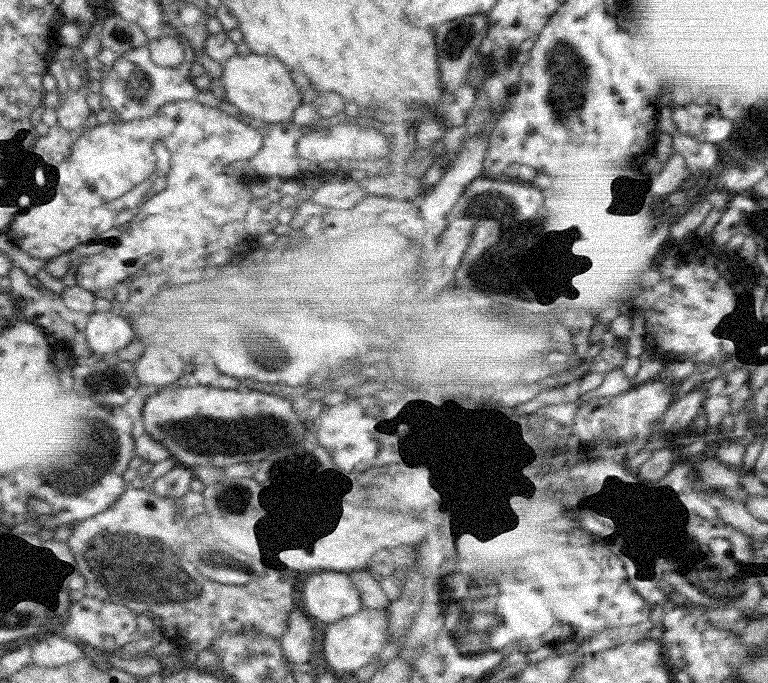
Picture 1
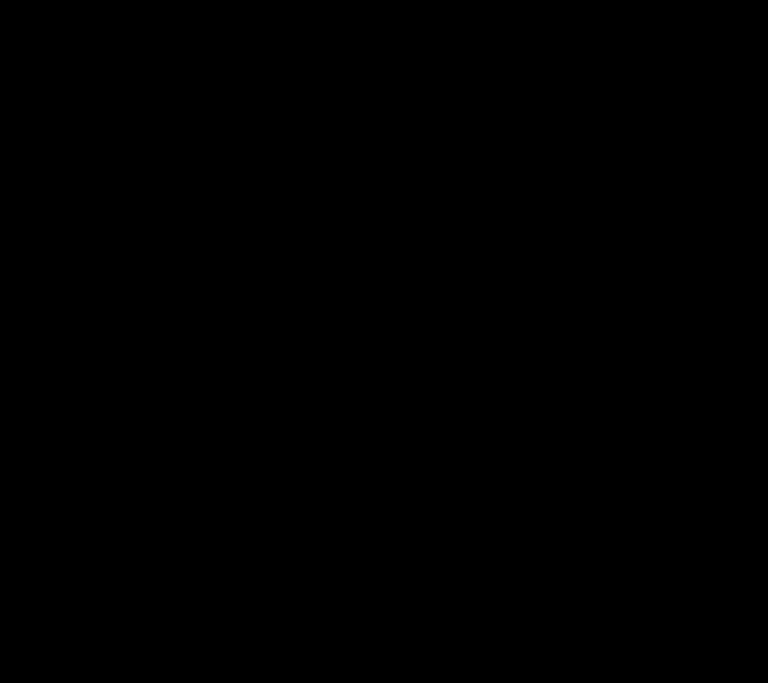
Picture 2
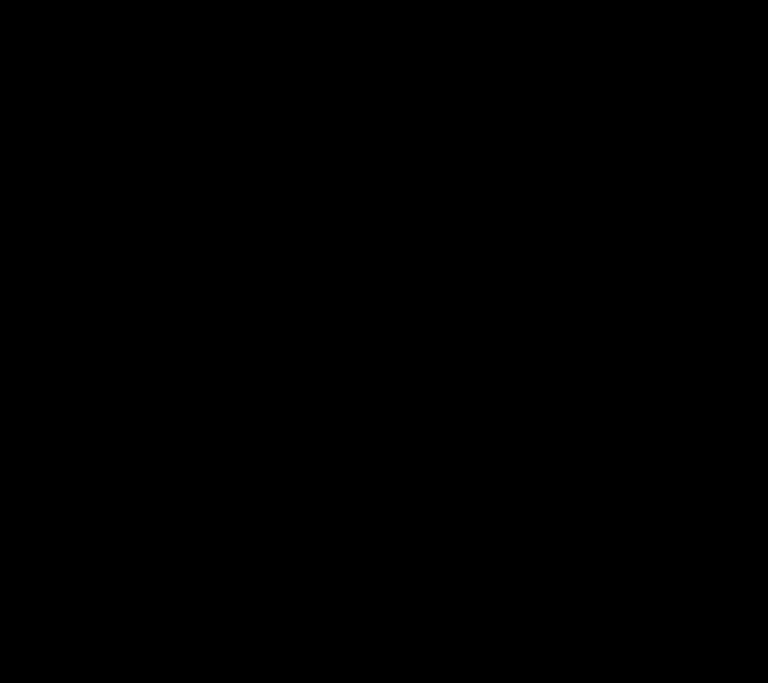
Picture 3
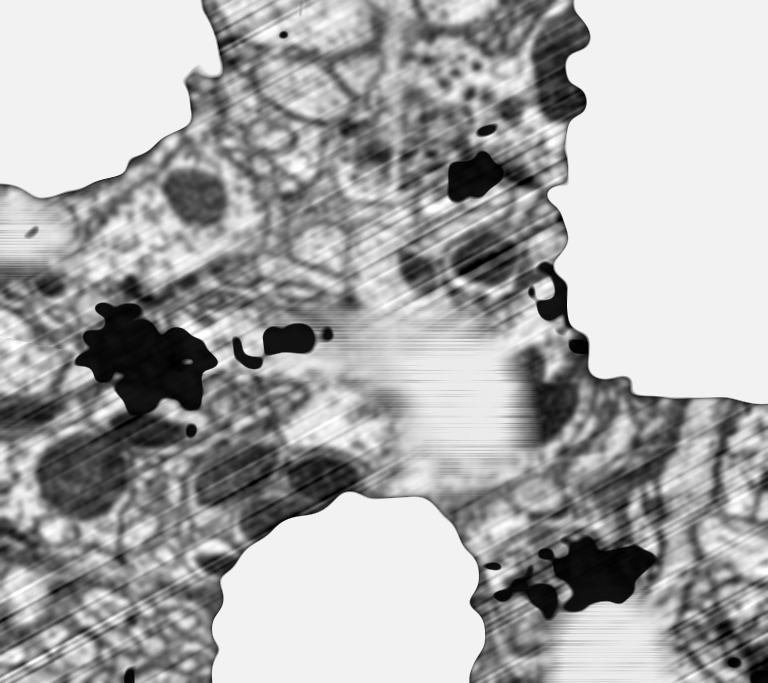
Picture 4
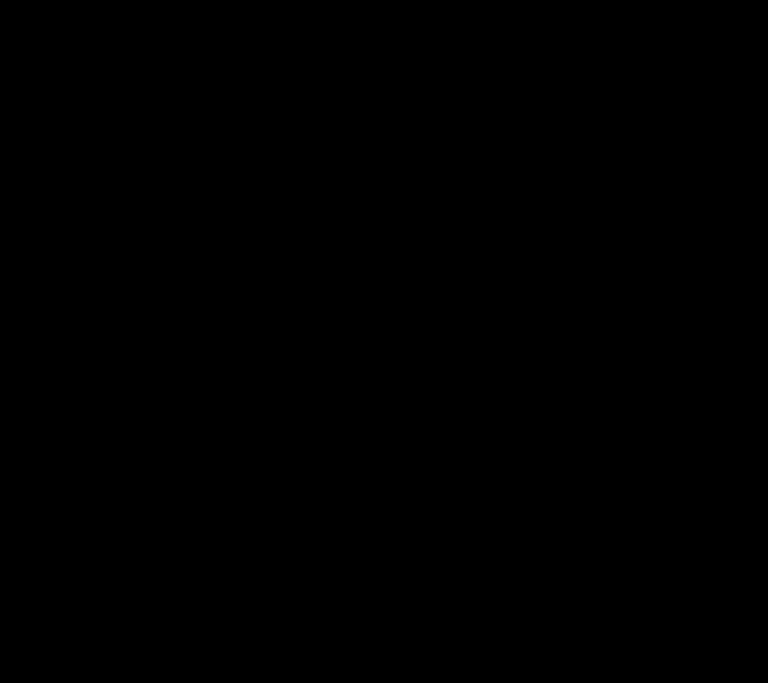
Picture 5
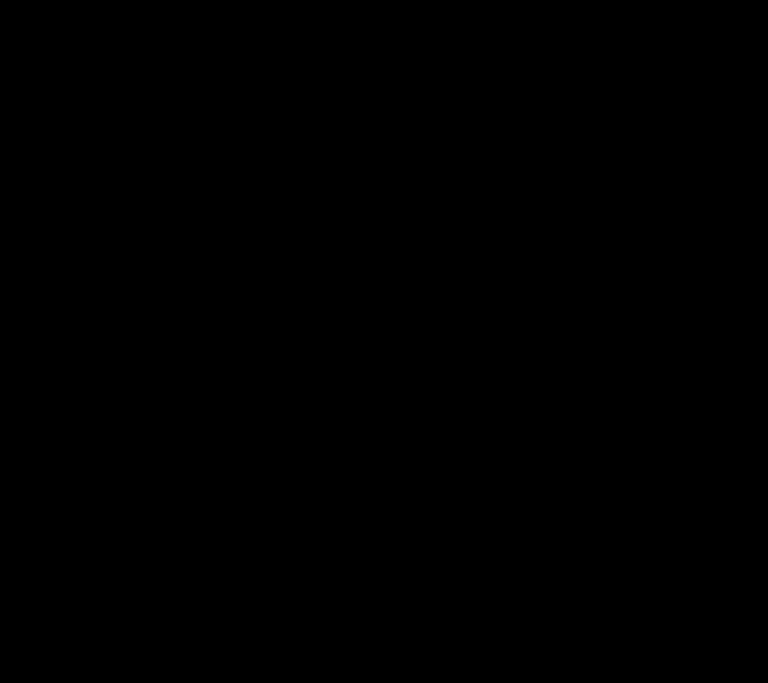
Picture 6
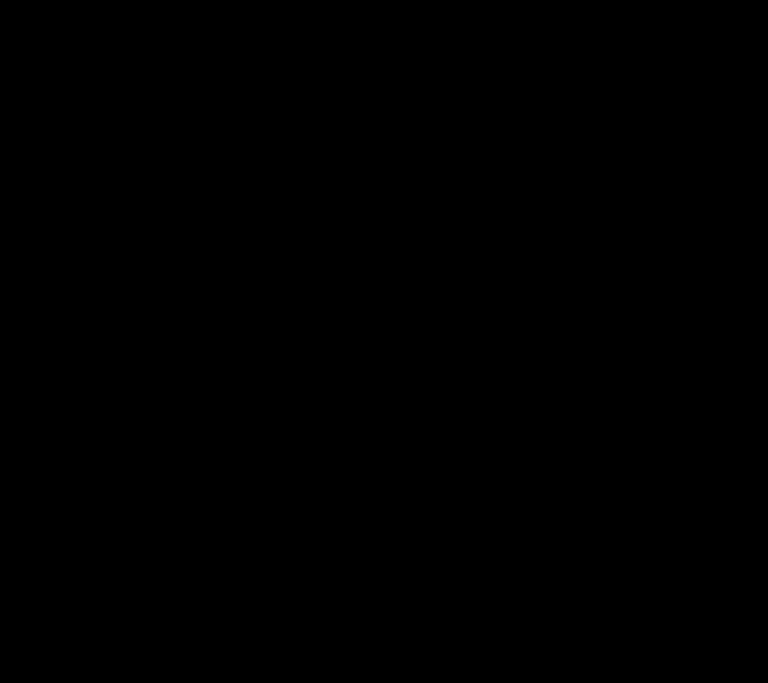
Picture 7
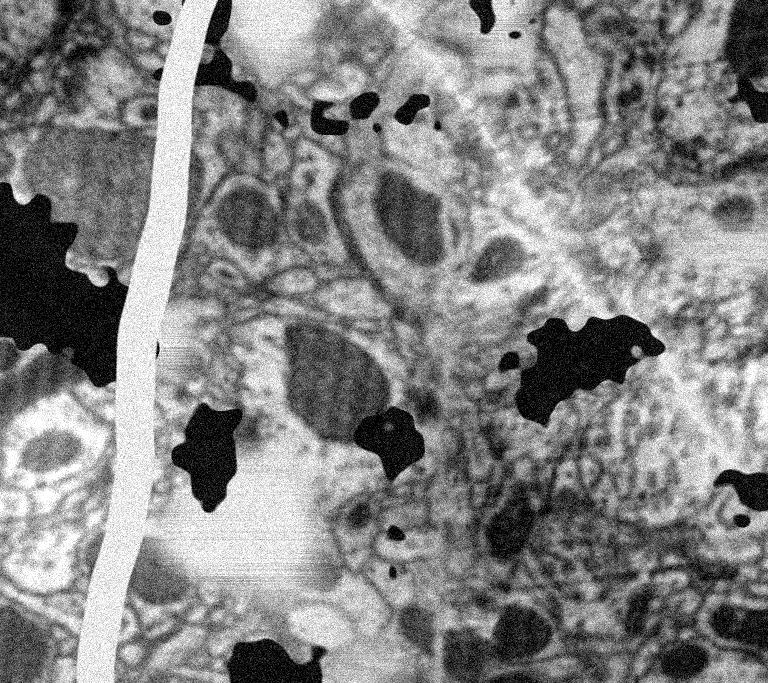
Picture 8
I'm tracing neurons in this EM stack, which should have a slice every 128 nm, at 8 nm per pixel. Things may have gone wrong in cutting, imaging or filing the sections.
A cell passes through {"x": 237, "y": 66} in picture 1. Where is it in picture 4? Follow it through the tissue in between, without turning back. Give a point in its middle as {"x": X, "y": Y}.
{"x": 310, "y": 91}

